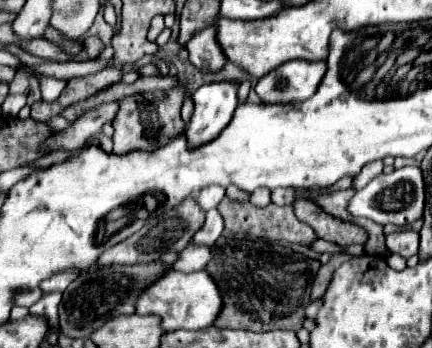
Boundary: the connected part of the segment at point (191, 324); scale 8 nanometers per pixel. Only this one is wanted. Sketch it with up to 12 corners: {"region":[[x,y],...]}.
{"region":[[170,269],[140,295],[136,313],[164,331],[202,331],[222,311],[206,271]]}

